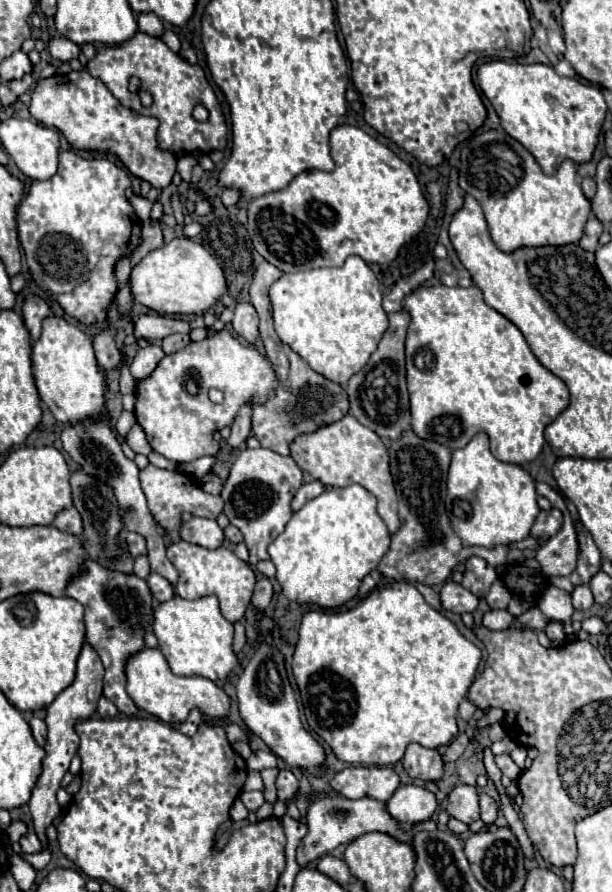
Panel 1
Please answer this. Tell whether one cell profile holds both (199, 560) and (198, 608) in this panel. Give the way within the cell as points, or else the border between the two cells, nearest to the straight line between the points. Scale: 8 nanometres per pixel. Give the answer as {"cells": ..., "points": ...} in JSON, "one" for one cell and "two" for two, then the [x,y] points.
{"cells":"two","points":[[176,594],[188,600],[214,595],[218,599],[221,615],[229,623],[234,624]]}

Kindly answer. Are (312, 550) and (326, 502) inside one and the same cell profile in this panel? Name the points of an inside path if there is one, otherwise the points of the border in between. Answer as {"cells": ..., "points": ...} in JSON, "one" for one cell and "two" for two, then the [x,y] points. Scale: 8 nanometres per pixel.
{"cells":"one","points":[[319,536]]}

